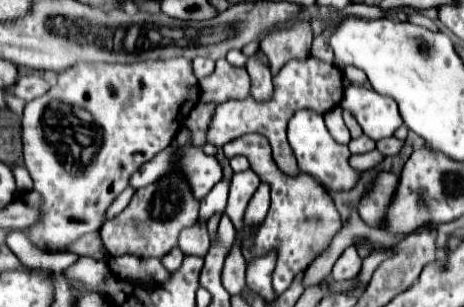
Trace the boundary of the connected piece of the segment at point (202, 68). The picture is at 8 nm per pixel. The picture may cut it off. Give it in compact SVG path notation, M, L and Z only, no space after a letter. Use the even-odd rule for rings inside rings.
M196 57L192 61L192 67L194 67L196 77L202 79L202 77L206 77L206 75L210 75L214 71L214 61L212 59L204 59L204 57Z

